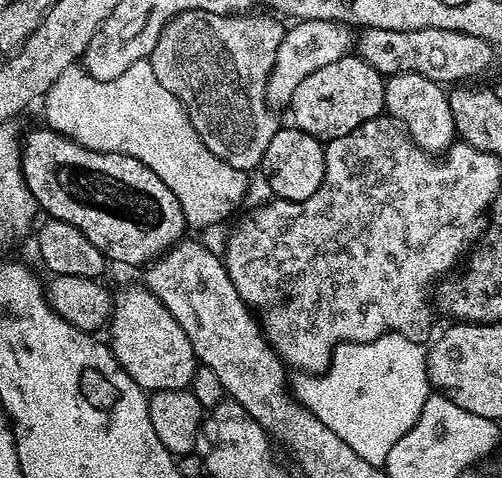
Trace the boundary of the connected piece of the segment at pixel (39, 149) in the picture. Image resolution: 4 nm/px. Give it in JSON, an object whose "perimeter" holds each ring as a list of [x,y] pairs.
{"perimeter":[[[41,125],[37,131],[23,136],[20,164],[26,185],[36,199],[37,208],[43,214],[45,211],[45,216],[74,225],[74,229],[81,231],[104,254],[105,260],[129,263],[132,267],[139,263],[147,265],[185,238],[186,224],[178,197],[174,197],[174,193],[162,185],[162,177],[158,177],[158,173],[146,169],[146,165],[134,157],[91,151],[51,127]]]}

